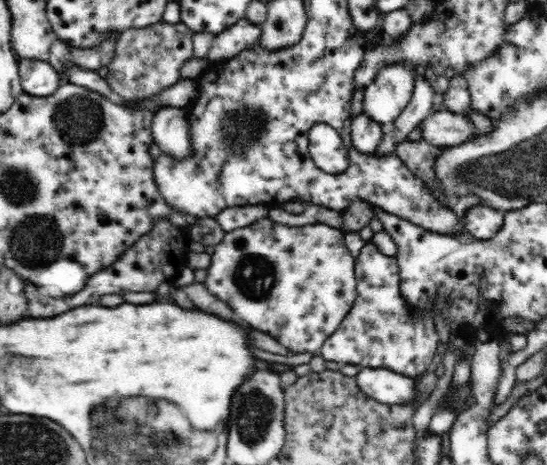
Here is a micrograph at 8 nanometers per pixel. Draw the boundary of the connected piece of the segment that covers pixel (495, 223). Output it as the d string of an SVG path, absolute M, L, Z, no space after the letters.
M479 203L465 214L464 227L476 239L492 239L504 223L504 213Z

